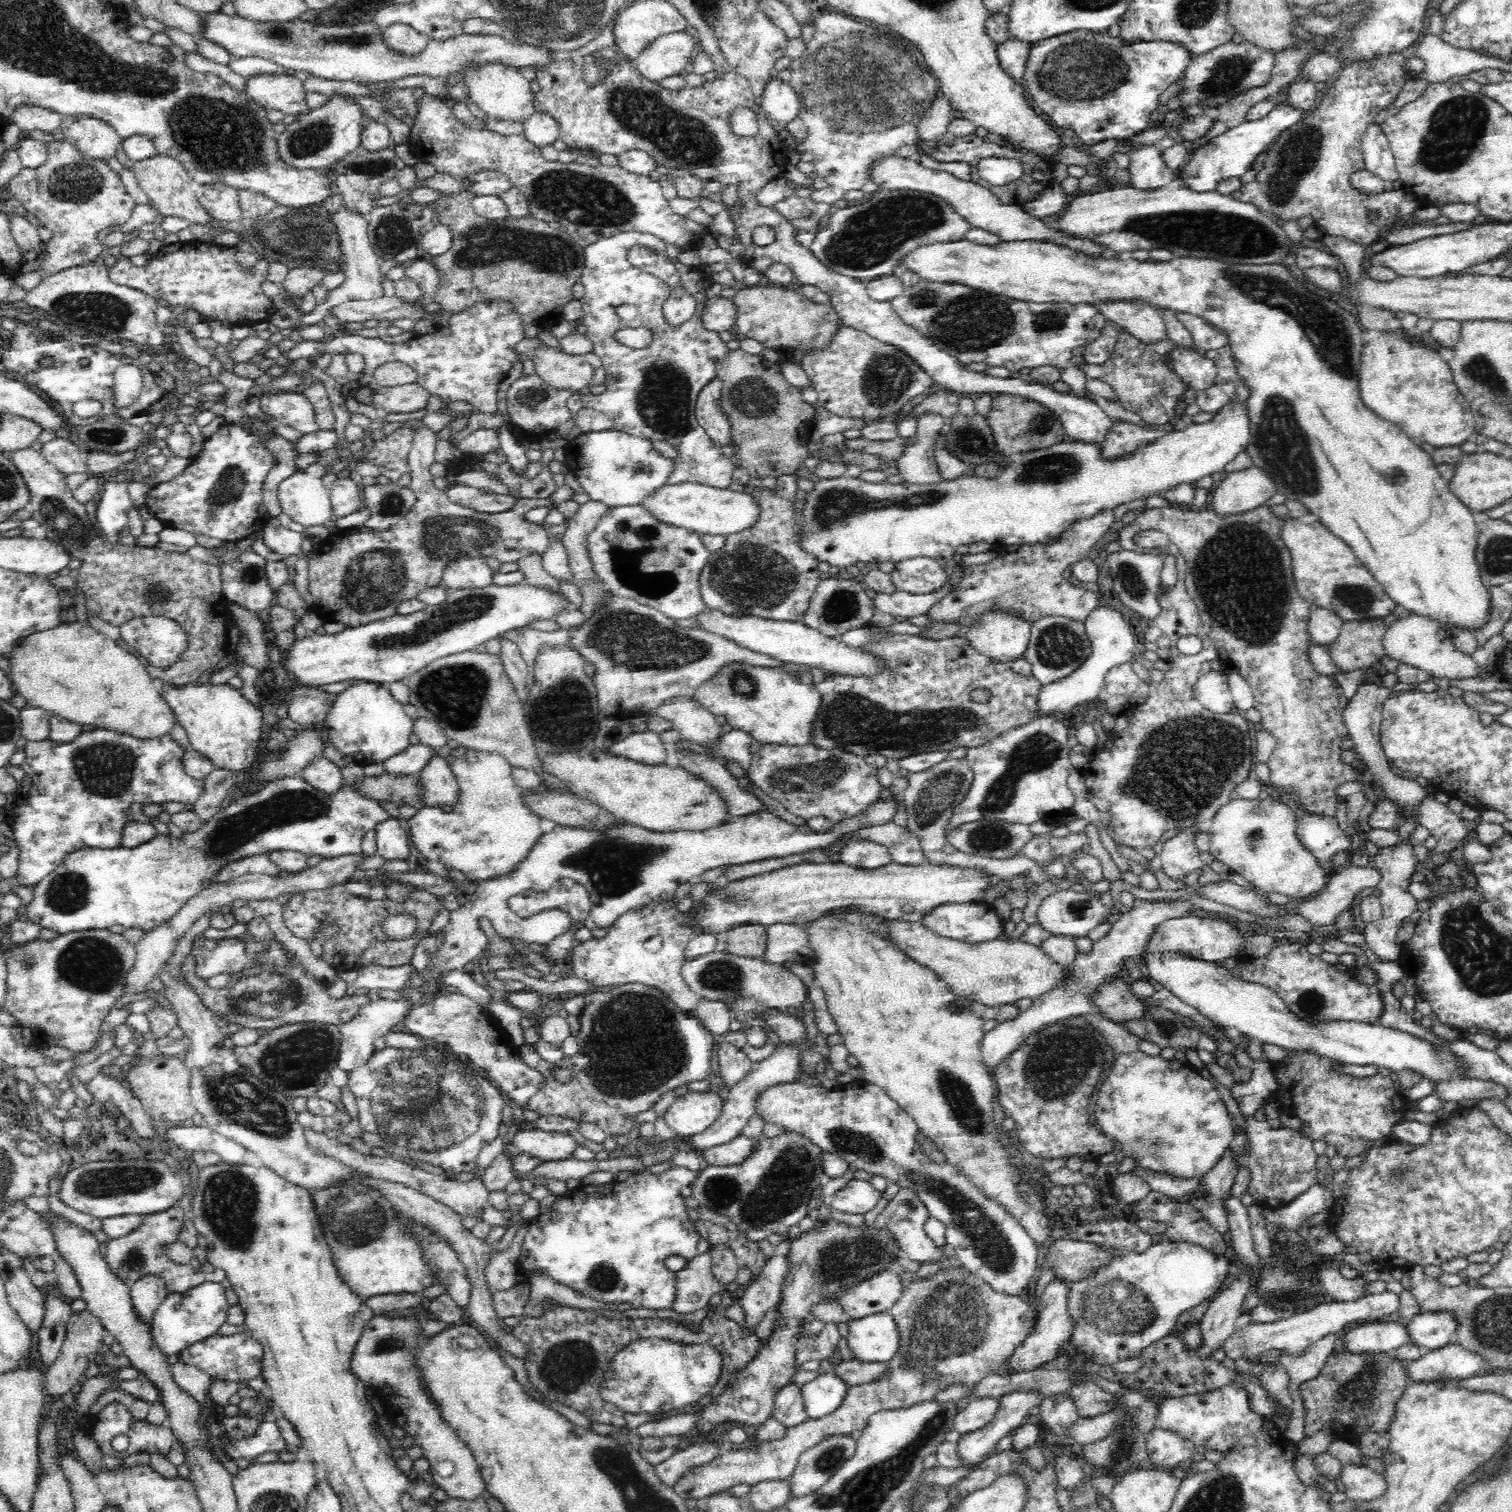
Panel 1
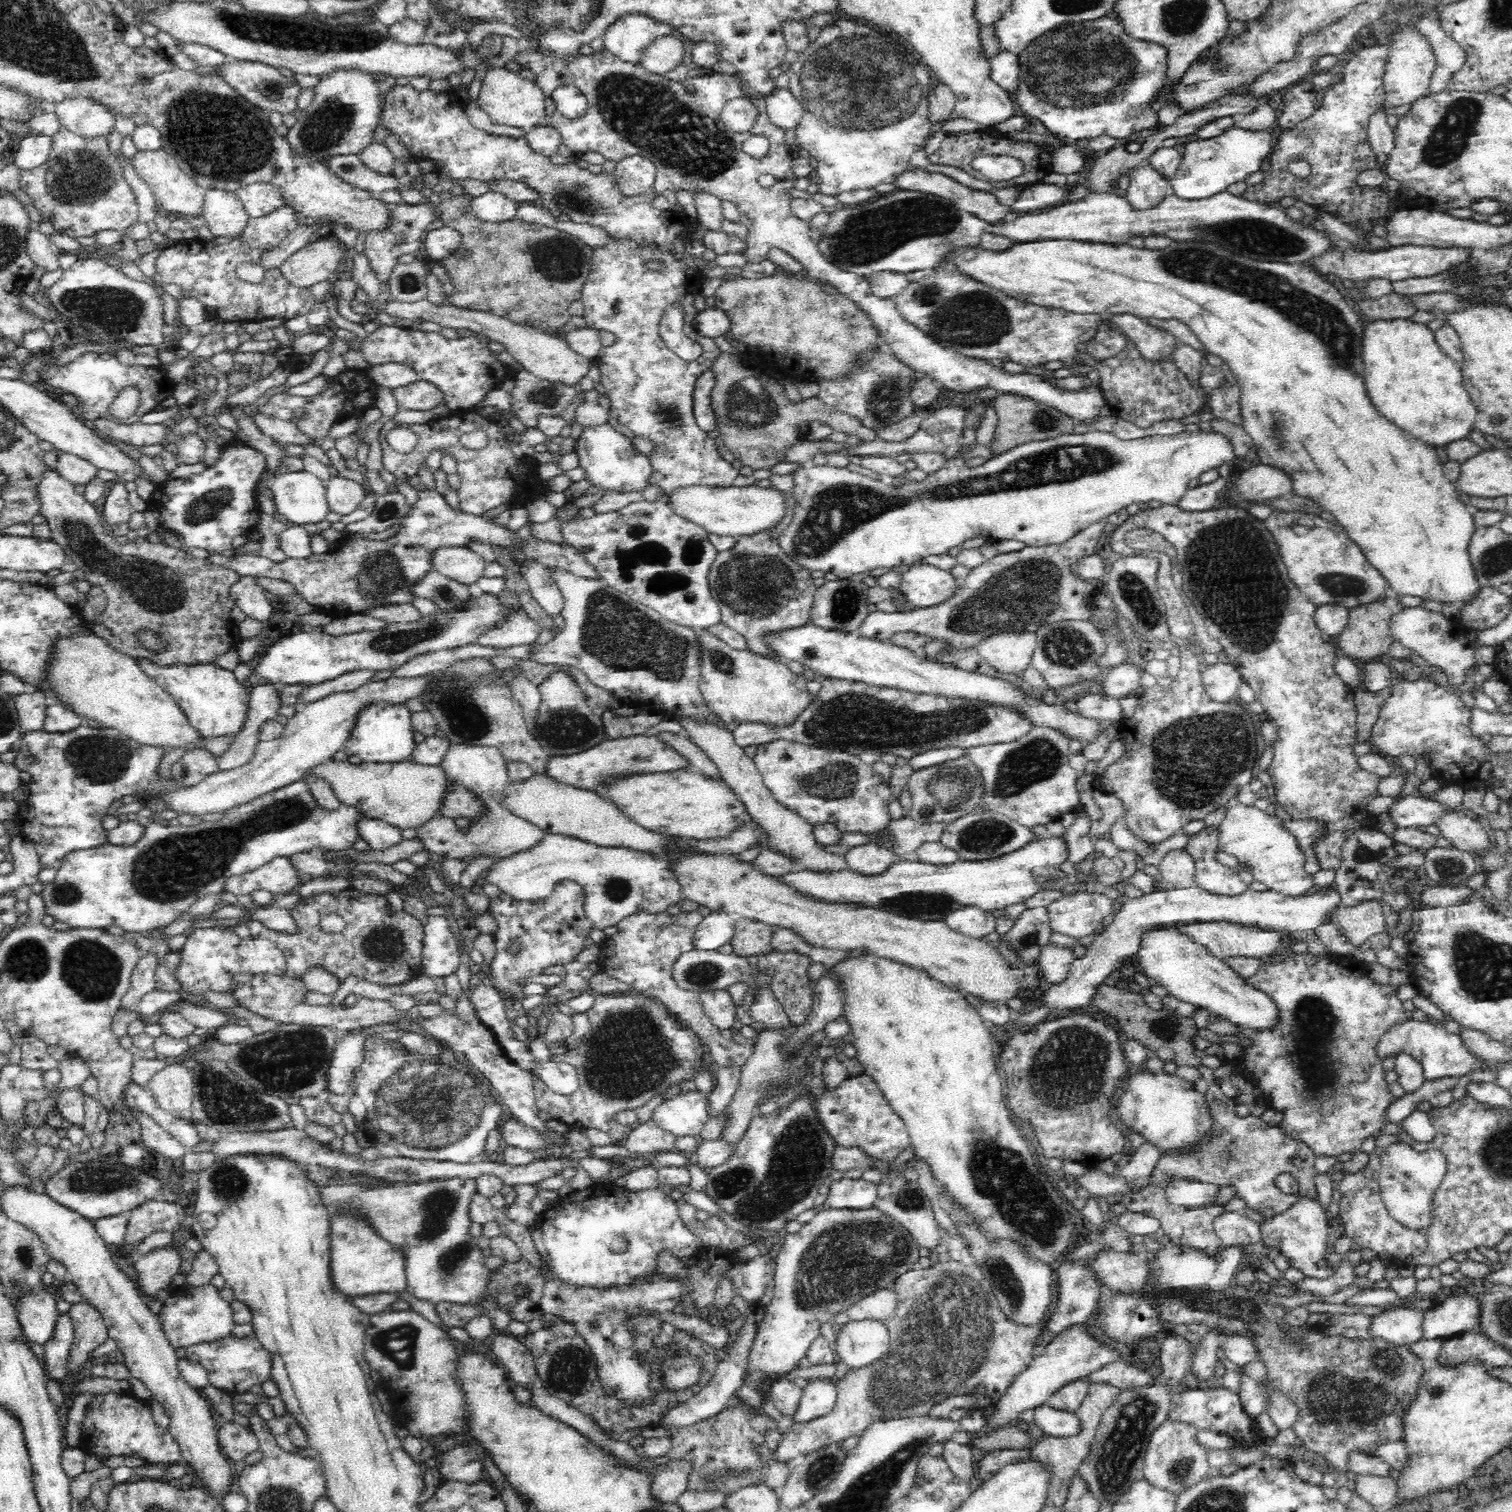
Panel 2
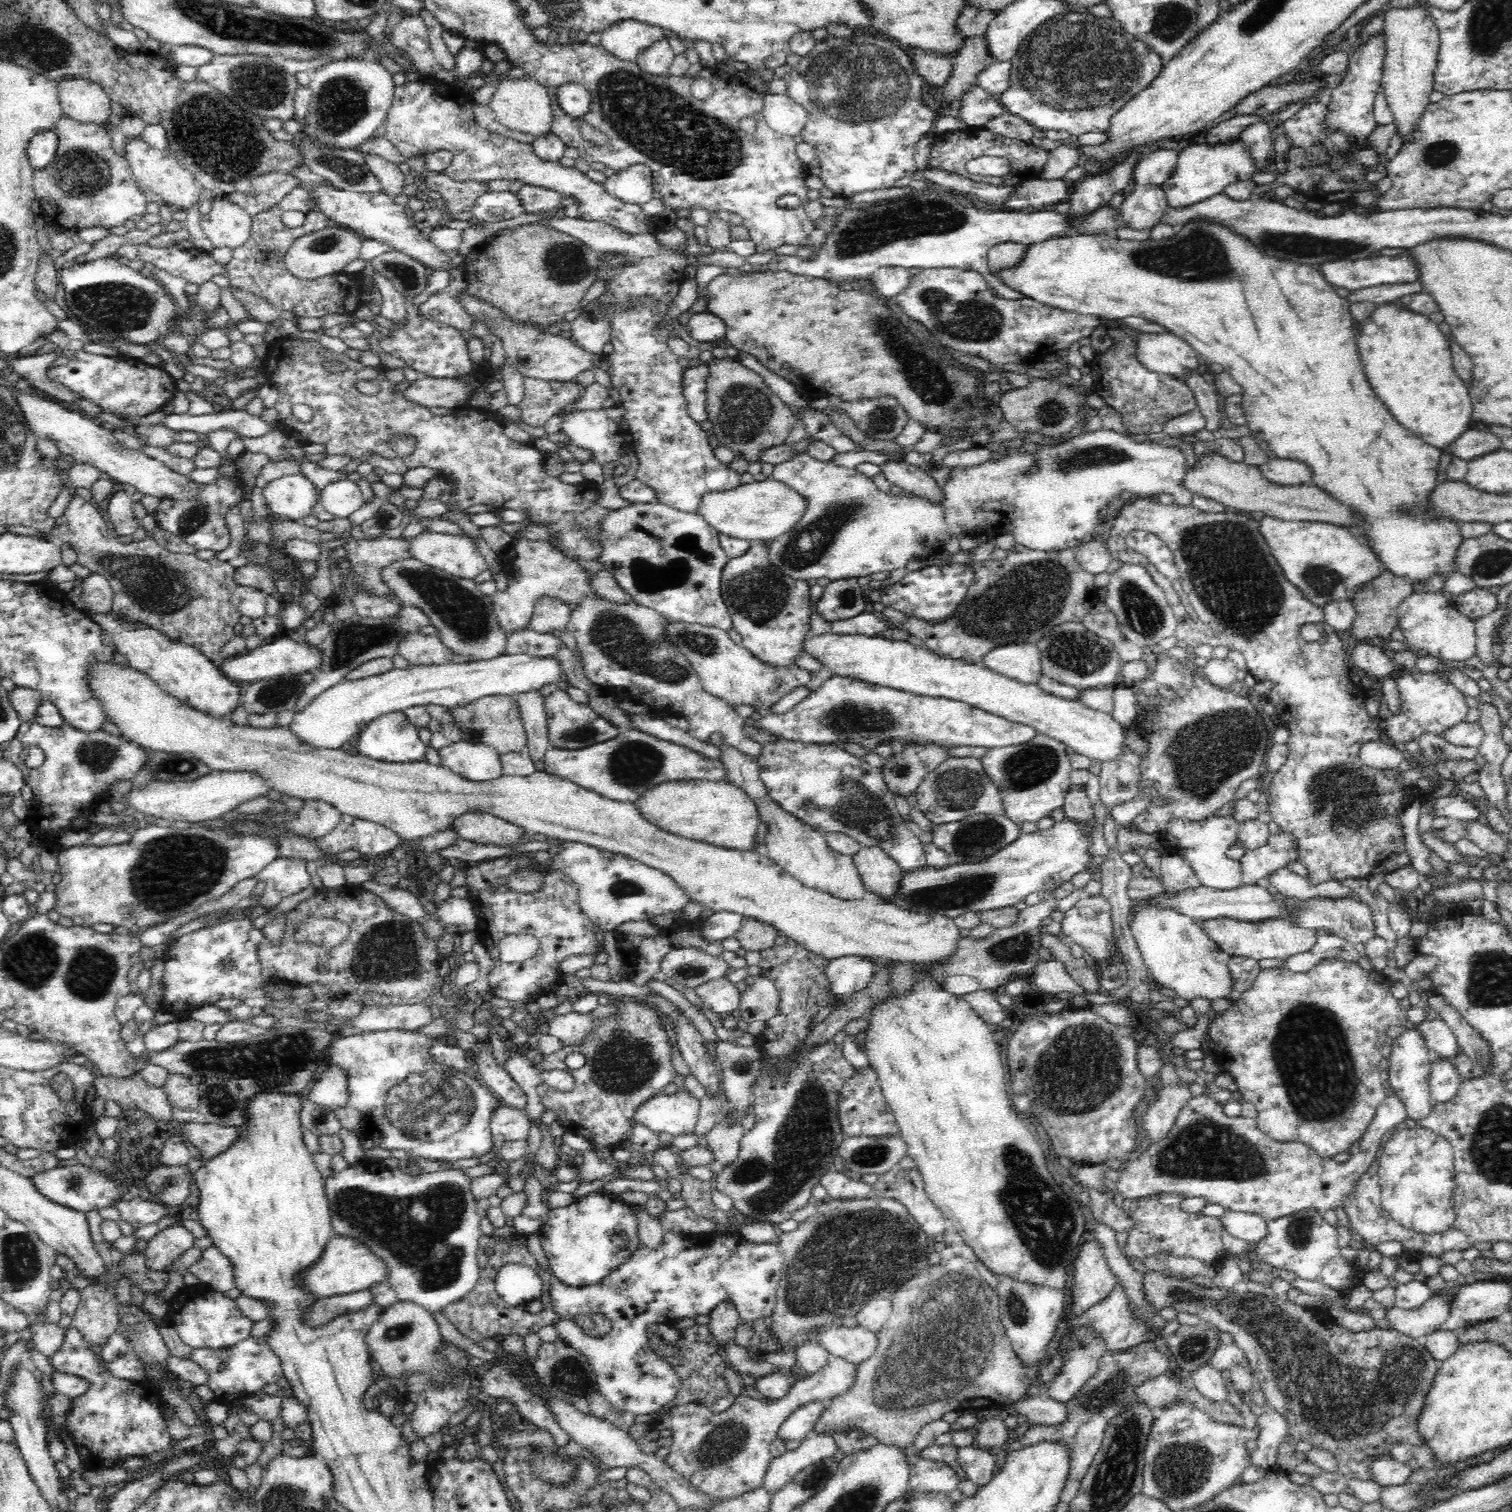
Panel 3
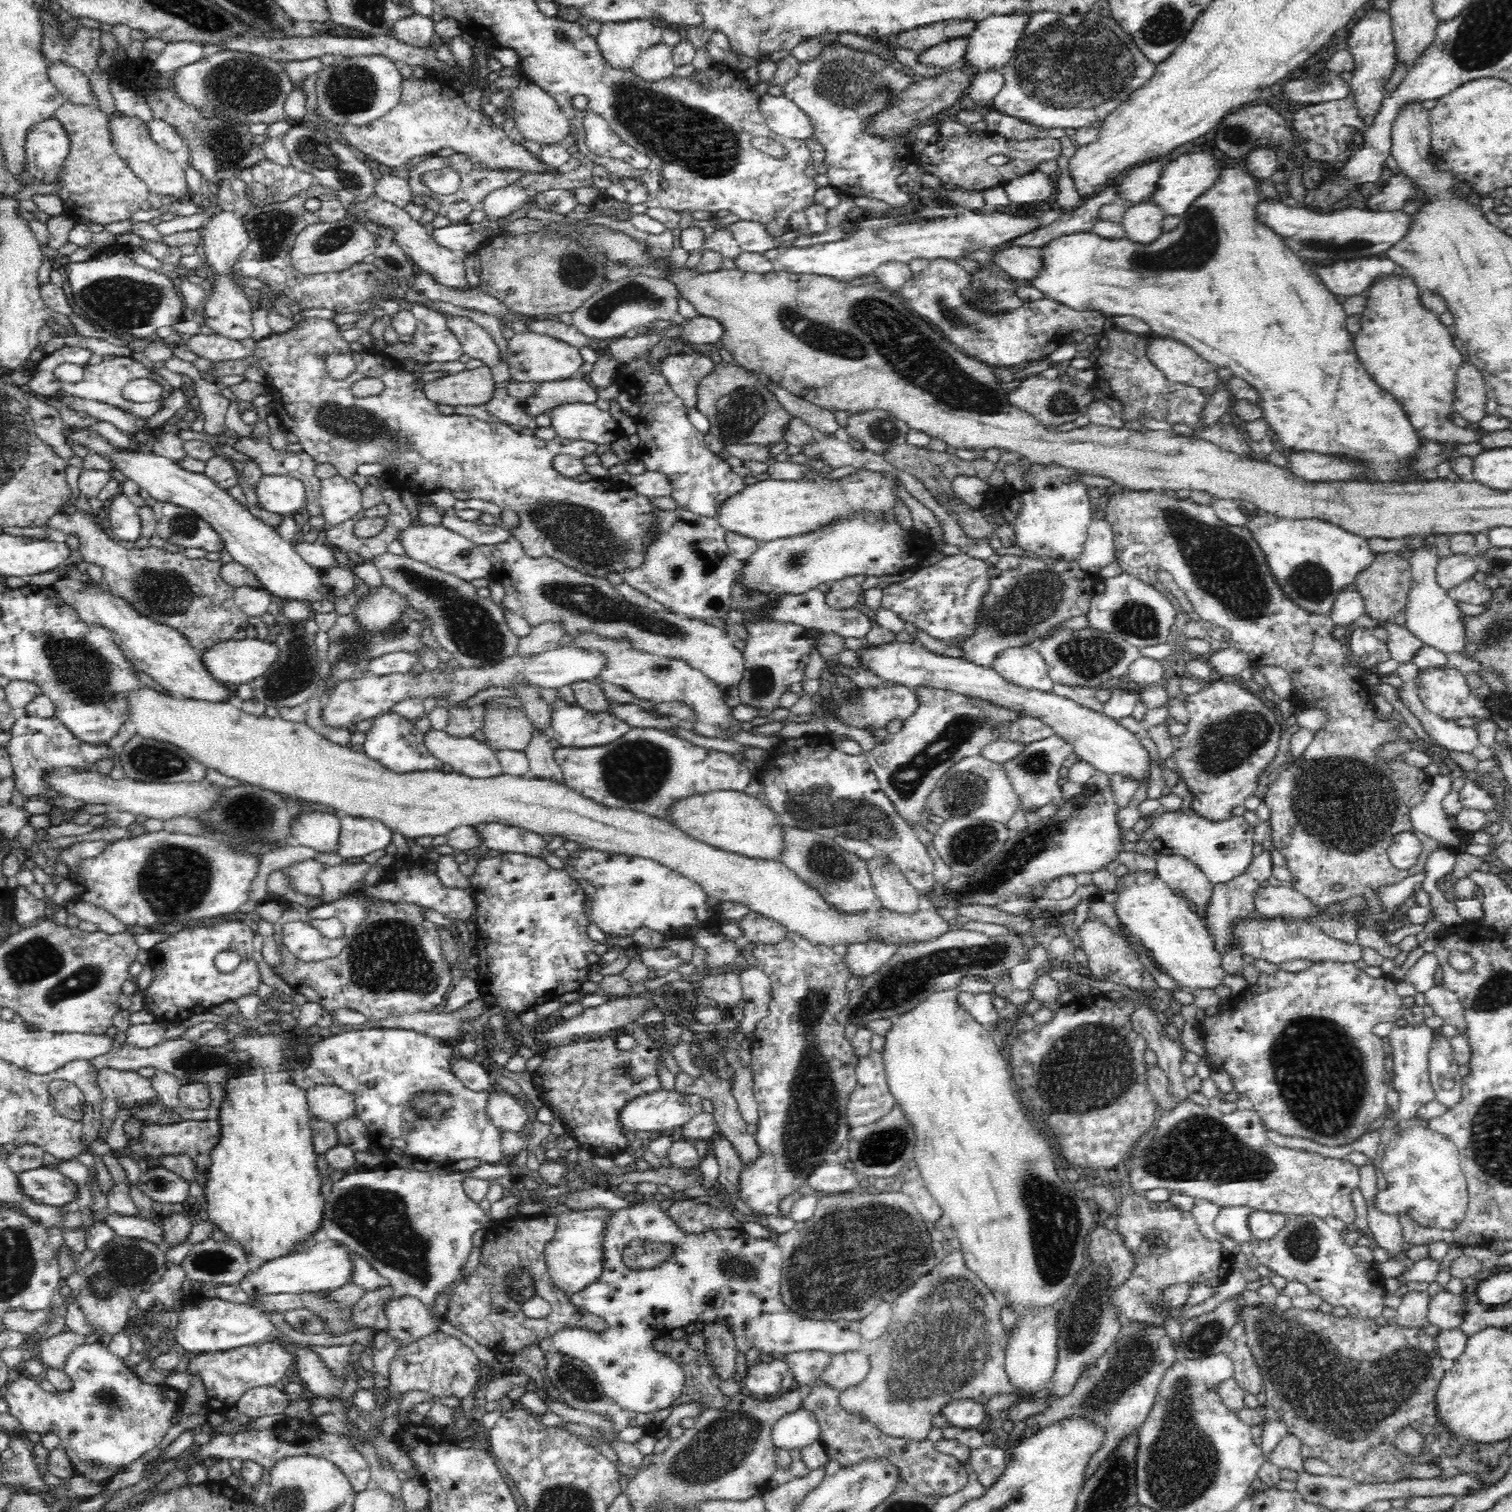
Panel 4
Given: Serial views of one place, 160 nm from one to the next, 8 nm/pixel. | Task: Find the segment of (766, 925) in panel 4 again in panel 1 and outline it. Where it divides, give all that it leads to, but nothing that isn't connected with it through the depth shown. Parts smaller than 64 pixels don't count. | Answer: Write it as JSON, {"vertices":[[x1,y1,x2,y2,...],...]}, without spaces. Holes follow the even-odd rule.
{"vertices":[[736,926,724,934,726,952,734,956,762,958,767,948,767,932,764,926]]}

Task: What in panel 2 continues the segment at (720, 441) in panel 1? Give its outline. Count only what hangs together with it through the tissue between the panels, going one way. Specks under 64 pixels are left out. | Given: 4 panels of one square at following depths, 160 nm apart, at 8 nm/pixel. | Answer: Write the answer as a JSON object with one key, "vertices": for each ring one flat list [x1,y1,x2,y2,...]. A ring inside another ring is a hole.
{"vertices":[[711,371,704,372,704,375,700,376,697,381,693,392,693,413,698,426,704,432,712,432,718,428,718,419,716,419,716,413,712,408,711,399,715,385,715,375]]}

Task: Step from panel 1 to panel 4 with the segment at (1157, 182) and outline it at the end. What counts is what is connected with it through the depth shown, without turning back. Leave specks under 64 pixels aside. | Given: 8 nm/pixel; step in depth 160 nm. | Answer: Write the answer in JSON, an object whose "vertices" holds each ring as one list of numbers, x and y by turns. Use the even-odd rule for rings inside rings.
{"vertices":[[1142,199,1125,208,1121,226,1124,228,1126,238,1150,244,1163,234,1162,226,1166,216,1154,199]]}

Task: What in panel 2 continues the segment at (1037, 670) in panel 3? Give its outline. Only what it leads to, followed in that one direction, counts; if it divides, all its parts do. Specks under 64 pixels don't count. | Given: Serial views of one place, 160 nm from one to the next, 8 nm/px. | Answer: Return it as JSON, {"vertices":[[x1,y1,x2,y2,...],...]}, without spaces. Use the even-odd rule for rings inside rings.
{"vertices":[[996,631,988,633,976,644,986,662,1000,672,1022,672,1031,666,1031,656,1036,646,1035,633,1021,631]]}

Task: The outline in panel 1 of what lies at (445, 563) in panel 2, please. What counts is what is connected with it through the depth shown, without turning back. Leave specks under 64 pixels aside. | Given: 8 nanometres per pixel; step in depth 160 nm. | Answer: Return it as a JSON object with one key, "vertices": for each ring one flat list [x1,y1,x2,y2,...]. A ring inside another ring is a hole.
{"vertices":[[480,558,454,560,443,572,442,584,448,589,486,588,494,584,495,571]]}

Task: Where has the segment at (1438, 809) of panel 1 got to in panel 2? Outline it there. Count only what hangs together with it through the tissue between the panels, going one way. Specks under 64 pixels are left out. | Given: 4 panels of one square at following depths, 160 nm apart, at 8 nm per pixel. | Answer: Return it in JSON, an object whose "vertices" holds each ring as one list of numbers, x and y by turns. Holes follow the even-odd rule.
{"vertices":[[1446,809,1431,824,1453,848,1479,854,1492,846,1486,824,1464,815,1462,809]]}

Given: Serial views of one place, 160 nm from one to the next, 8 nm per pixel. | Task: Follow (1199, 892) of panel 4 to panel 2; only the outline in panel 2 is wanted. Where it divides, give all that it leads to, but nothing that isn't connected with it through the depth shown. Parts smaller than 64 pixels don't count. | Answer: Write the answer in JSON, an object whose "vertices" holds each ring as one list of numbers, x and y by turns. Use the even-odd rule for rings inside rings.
{"vertices":[[1185,849,1166,852,1157,867,1169,889,1188,888,1194,885,1195,861]]}

